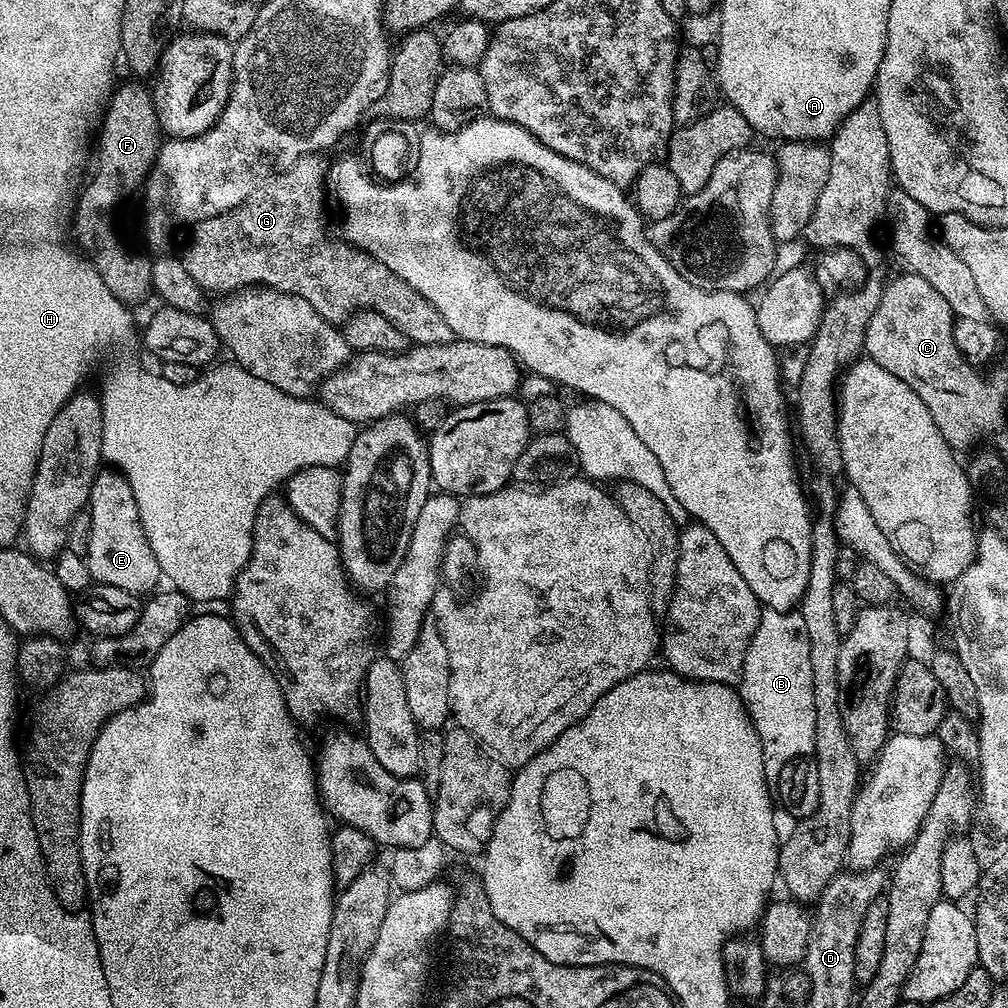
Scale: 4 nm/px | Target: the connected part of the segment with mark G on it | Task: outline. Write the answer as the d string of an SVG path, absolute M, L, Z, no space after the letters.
M320 154L298 158L286 171L278 172L260 183L250 195L229 212L218 214L214 218L206 218L201 224L191 229L192 237L182 251L182 259L186 270L190 270L190 278L198 282L205 292L231 294L241 288L263 286L279 292L289 292L295 296L306 298L322 318L333 322L343 322L353 312L371 310L381 312L398 330L408 335L413 345L449 344L453 340L450 326L434 310L434 306L422 294L398 278L394 270L382 266L362 248L354 248L347 240L336 236L328 229L328 220L324 217L324 196L326 200L326 177L328 164Z

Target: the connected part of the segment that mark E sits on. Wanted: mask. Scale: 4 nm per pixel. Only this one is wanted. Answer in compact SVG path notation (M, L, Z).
M115 470L97 472L86 510L90 514L90 546L86 559L93 581L118 586L118 590L133 592L138 597L155 593L162 573L158 558L154 558L154 550L150 550L128 479Z

